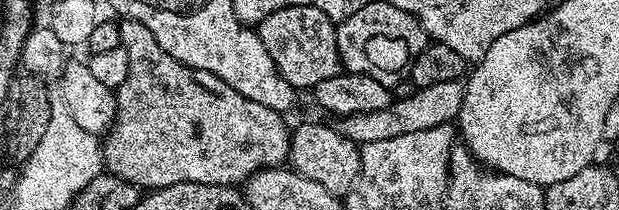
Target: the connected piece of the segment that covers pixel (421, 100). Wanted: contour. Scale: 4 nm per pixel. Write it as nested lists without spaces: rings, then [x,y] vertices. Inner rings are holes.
[[[461,80],[439,82],[439,86],[419,88],[411,98],[393,100],[383,110],[360,112],[354,116],[343,116],[339,120],[339,131],[348,140],[358,146],[369,142],[382,141],[385,138],[396,138],[399,134],[410,134],[417,130],[431,130],[440,124],[453,124],[461,115],[465,85]]]

